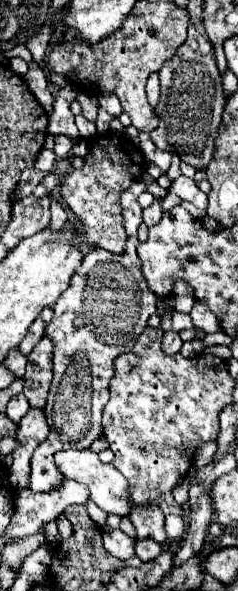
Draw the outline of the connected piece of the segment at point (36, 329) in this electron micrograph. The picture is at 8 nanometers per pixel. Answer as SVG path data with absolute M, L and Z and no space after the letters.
M44 308L44 310L40 312L40 316L32 322L32 326L28 328L24 340L22 340L20 346L18 346L22 354L30 354L32 348L42 340L42 336L44 336L44 328L46 328L46 324L48 324L50 320L52 320L52 308Z

